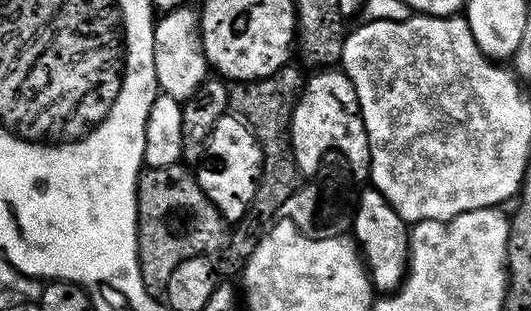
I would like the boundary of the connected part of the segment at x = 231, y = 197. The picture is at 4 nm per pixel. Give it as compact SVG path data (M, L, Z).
M235 113L223 114L218 124L214 124L212 133L208 135L206 157L199 167L201 170L197 169L195 175L202 192L212 201L225 223L239 223L250 208L254 200L256 183L260 180L260 167L263 164L264 152L260 148L260 143L256 141L256 135L248 129L248 123Z

